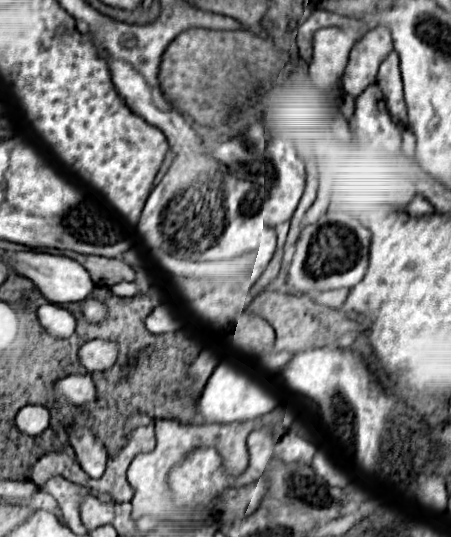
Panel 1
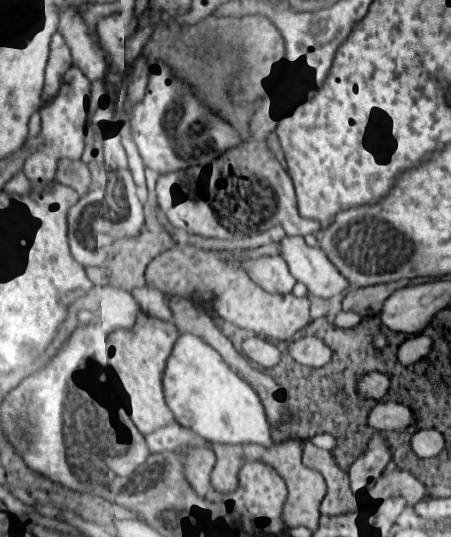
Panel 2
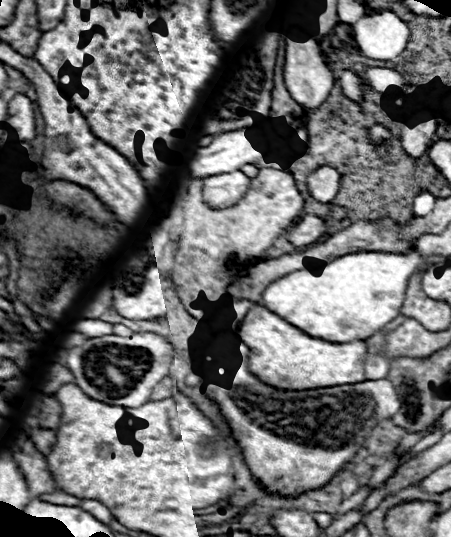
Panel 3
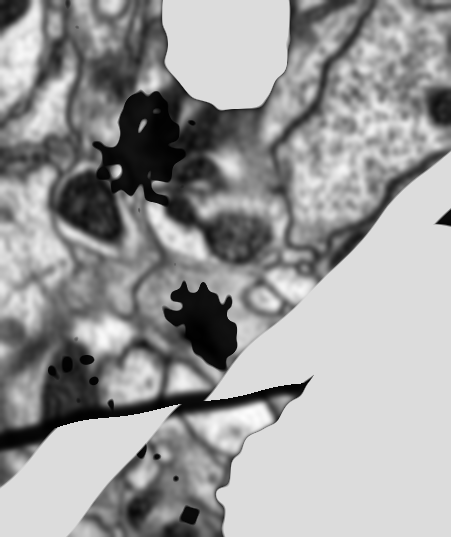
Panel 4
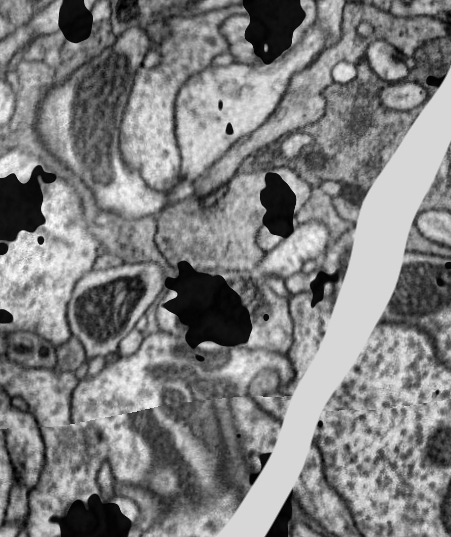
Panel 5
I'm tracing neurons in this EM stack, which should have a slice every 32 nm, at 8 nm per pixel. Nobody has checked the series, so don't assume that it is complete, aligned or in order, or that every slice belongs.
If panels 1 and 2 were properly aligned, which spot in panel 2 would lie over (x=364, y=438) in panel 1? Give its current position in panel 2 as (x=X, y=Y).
(x=55, y=407)

